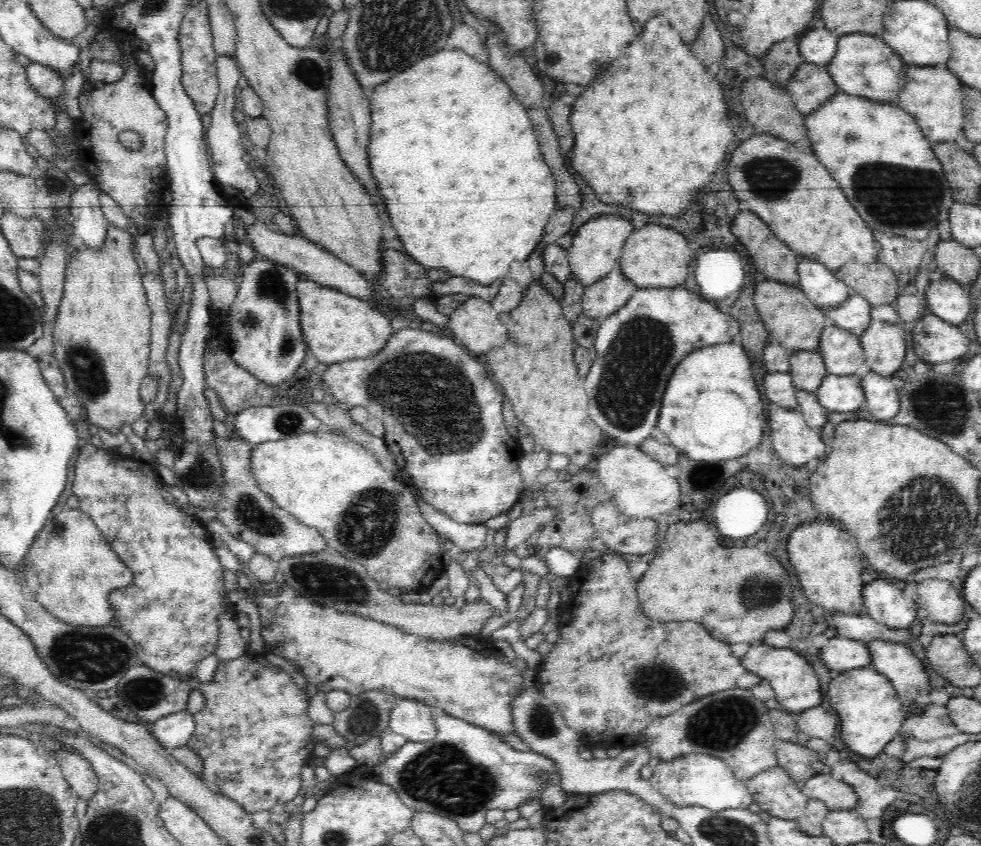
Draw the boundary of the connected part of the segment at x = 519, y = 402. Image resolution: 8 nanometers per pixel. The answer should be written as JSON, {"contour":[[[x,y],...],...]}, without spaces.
{"contour":[[[539,281],[524,287],[524,296],[516,310],[499,313],[499,319],[508,329],[508,339],[504,347],[493,349],[483,355],[488,362],[488,371],[494,383],[504,388],[503,394],[510,400],[512,410],[519,422],[528,428],[528,434],[520,436],[519,445],[524,454],[536,449],[550,454],[566,454],[574,466],[585,469],[592,462],[592,450],[602,438],[602,429],[598,428],[588,413],[587,392],[582,386],[582,378],[574,366],[573,327],[564,318],[561,302],[547,291]]]}

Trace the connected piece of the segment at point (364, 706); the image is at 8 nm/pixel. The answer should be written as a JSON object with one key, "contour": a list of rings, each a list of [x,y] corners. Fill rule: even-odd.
{"contour":[[[368,690],[351,697],[350,706],[342,712],[334,712],[333,728],[352,746],[381,736],[389,728],[392,708],[398,696],[381,690]]]}

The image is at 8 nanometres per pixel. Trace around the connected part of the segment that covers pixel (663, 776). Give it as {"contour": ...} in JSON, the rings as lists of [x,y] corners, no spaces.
{"contour":[[[687,754],[672,760],[661,760],[653,768],[649,781],[662,796],[680,808],[705,806],[718,812],[728,808],[748,809],[754,802],[744,781],[738,780],[722,759],[708,754]]]}

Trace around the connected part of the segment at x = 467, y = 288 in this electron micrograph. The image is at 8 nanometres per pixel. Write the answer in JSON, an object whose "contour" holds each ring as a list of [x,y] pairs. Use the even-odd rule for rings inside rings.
{"contour":[[[450,276],[447,281],[432,282],[432,295],[434,297],[444,296],[444,294],[465,294],[477,296],[482,300],[492,302],[500,290],[502,278],[495,280],[490,286],[484,286],[475,280],[469,278]]]}

